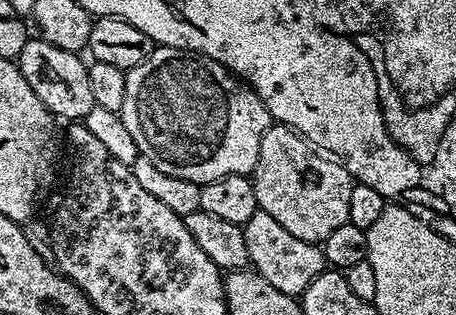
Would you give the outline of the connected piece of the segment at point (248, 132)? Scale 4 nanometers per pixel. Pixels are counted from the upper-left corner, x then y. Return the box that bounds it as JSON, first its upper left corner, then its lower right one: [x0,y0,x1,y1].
[120,45,272,186]

